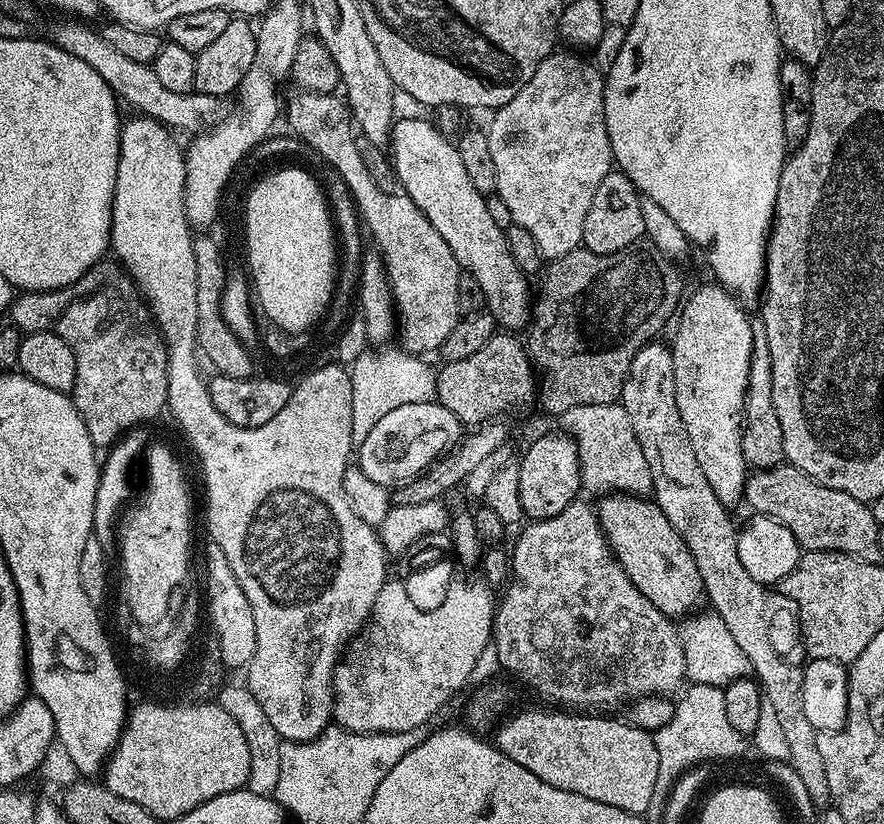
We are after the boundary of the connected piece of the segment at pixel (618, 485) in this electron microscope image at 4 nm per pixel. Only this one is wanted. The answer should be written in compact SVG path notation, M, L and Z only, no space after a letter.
M591 404L590 406L574 406L570 410L559 413L559 427L571 436L580 459L580 483L585 489L599 494L627 494L647 497L652 490L650 465L646 463L646 454L642 454L642 446L638 446L638 434L634 434L634 425L630 422L630 414L626 414L623 404Z

